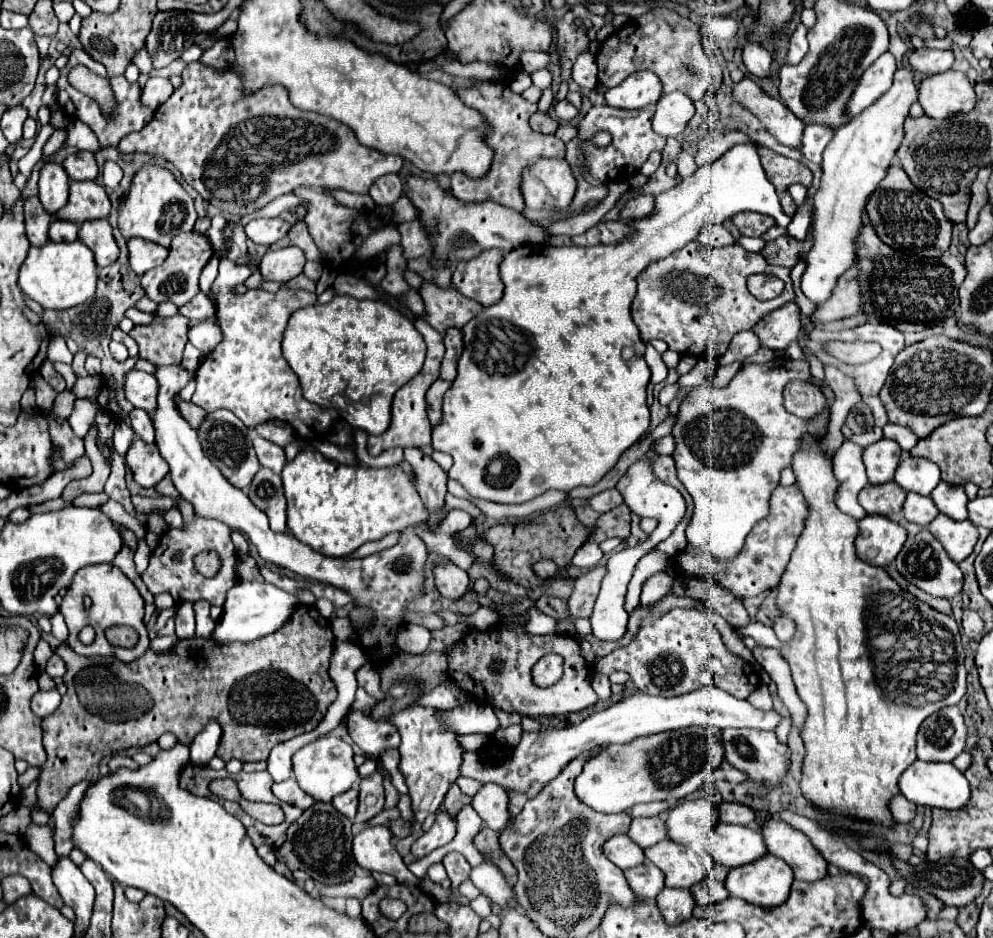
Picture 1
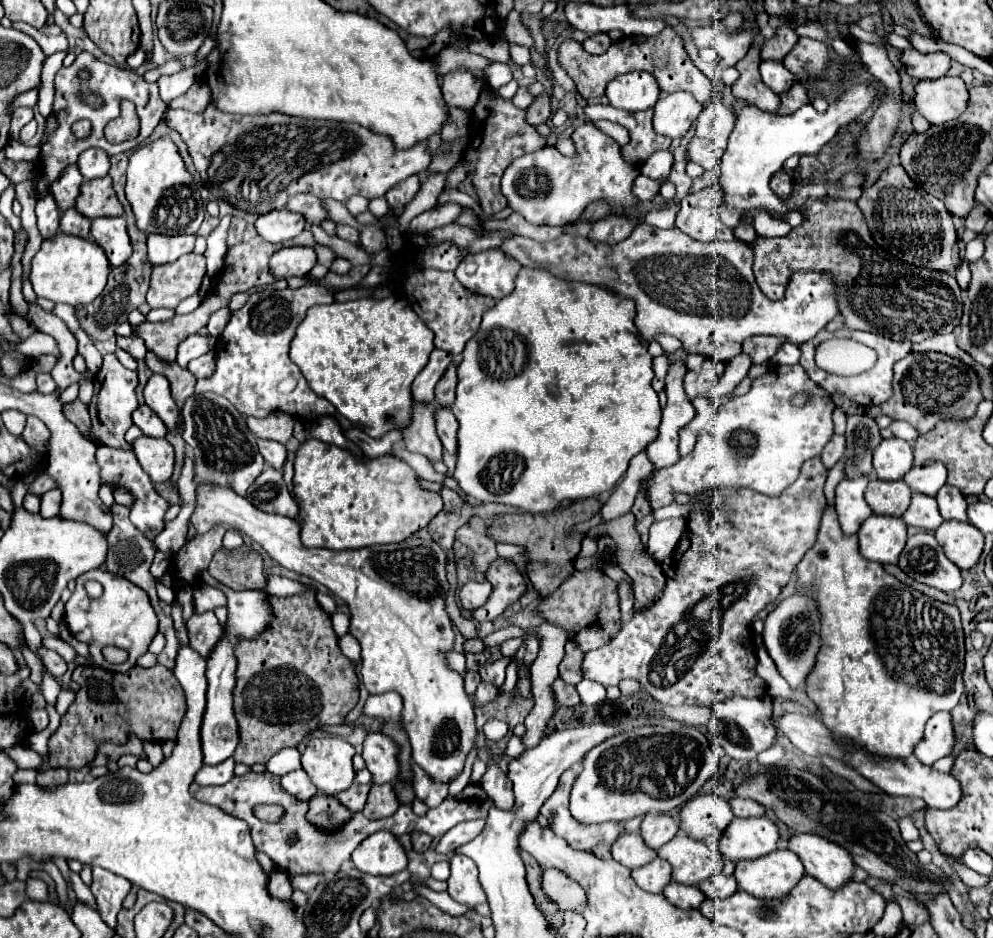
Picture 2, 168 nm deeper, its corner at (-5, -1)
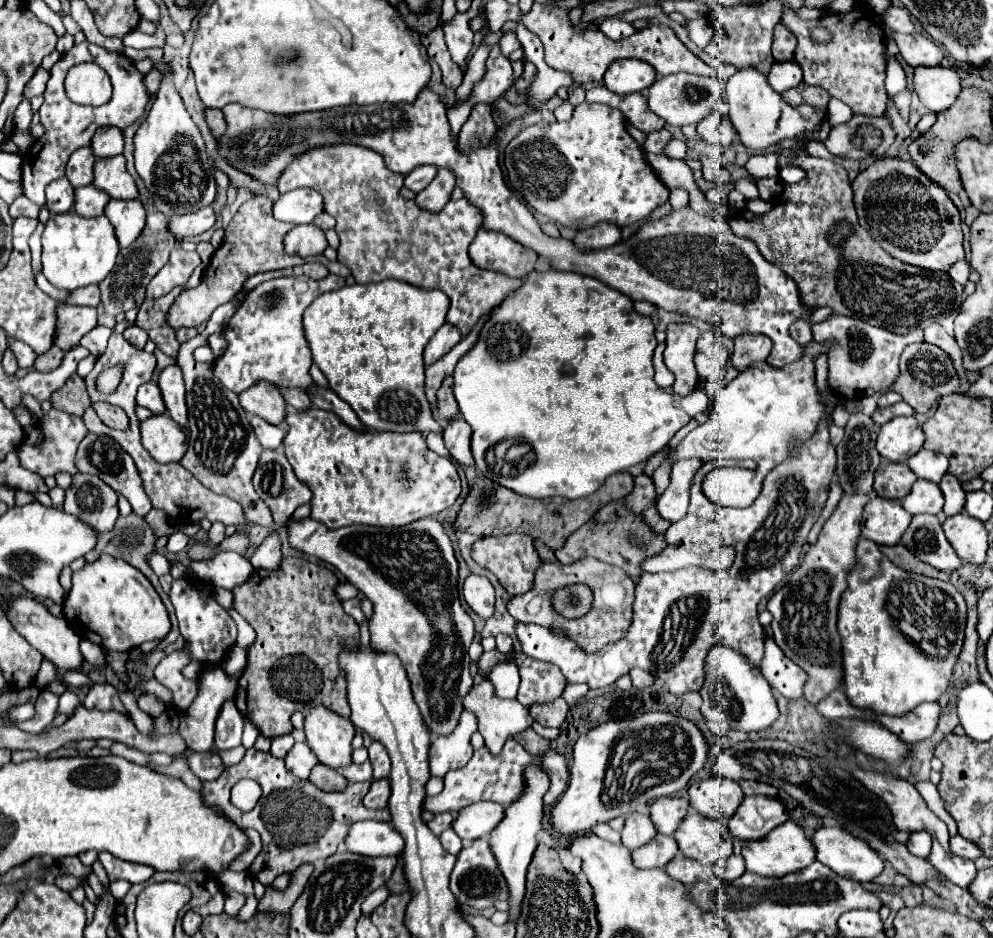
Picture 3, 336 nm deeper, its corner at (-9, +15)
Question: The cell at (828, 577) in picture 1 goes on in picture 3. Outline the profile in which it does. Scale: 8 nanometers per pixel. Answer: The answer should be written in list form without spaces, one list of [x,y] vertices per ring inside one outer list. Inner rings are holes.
[[[860,538],[856,544],[856,564],[854,568],[848,572],[848,588],[844,590],[842,598],[840,598],[840,606],[838,606],[838,632],[842,638],[842,692],[846,694],[846,698],[850,700],[852,706],[860,708],[860,710],[872,710],[874,714],[888,714],[888,716],[906,716],[910,710],[914,710],[918,704],[922,702],[932,702],[938,700],[948,684],[950,678],[954,674],[954,666],[956,660],[960,656],[962,650],[962,642],[964,642],[964,628],[966,628],[966,602],[964,596],[950,584],[950,582],[942,582],[942,580],[934,580],[934,578],[926,578],[926,576],[918,576],[912,572],[906,572],[902,568],[898,568],[896,564],[892,564],[882,552],[880,548],[866,540]]]

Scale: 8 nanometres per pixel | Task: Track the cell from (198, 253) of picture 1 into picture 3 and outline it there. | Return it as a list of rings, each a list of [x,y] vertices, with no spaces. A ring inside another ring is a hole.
[[[176,244],[170,252],[170,260],[166,262],[166,266],[146,286],[146,298],[160,298],[172,288],[186,284],[198,264],[200,256],[196,250],[186,252],[180,244]]]

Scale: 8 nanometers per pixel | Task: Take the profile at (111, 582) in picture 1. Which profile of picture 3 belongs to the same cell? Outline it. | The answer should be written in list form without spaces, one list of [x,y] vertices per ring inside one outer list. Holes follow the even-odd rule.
[[[100,556],[96,562],[86,564],[82,570],[72,574],[72,588],[64,600],[64,616],[80,638],[88,638],[94,644],[104,646],[106,650],[118,652],[138,648],[146,640],[162,640],[170,632],[168,612],[154,586],[146,580],[146,576],[142,576],[142,572],[114,556]]]

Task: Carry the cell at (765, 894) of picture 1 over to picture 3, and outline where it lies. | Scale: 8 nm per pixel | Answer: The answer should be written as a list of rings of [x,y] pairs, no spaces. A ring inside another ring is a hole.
[[[792,820],[780,824],[778,828],[774,828],[770,832],[770,836],[766,836],[764,840],[756,840],[756,842],[744,842],[742,846],[742,858],[746,862],[746,870],[760,874],[760,876],[772,876],[772,878],[780,878],[792,872],[798,872],[802,868],[806,868],[808,864],[812,864],[816,860],[816,850],[810,842],[810,838],[804,834],[804,830],[794,824]]]

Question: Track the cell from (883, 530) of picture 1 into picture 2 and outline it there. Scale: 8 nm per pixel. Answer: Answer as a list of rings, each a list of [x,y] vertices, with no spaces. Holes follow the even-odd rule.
[[[872,514],[858,530],[860,554],[880,564],[896,564],[906,544],[906,524],[902,518]]]

